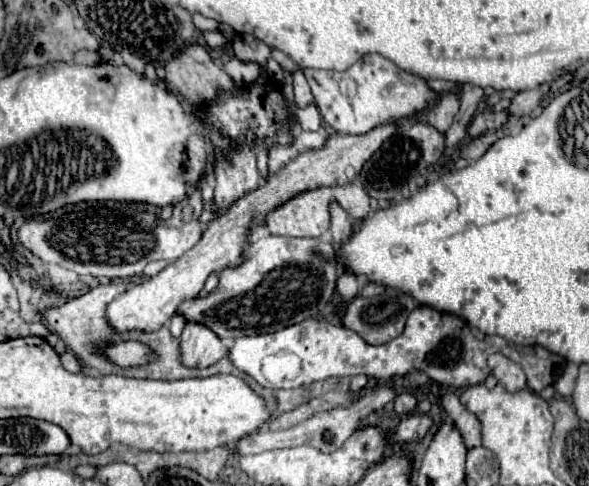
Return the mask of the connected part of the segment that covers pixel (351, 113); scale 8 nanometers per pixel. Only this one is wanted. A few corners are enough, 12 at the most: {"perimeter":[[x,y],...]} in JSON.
{"perimeter":[[377,53],[343,73],[305,69],[337,133],[363,135],[437,99]]}

